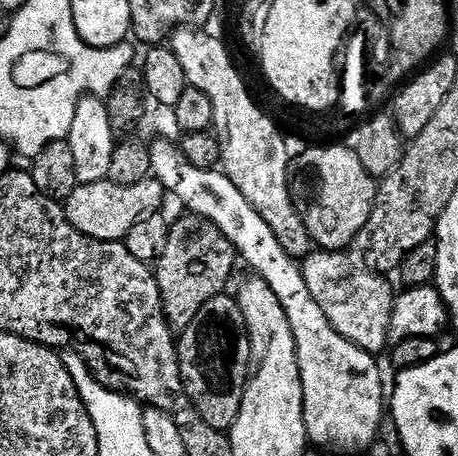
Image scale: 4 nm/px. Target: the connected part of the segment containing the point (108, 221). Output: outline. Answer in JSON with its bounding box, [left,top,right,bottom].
[65,177,163,243]

